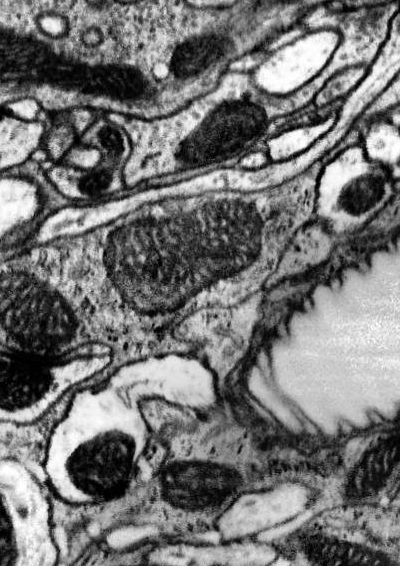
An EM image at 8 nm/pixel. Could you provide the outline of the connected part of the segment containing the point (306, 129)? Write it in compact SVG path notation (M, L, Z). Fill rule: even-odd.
M337 112L329 114L325 120L309 126L297 126L291 130L283 130L277 136L267 140L267 156L271 162L289 160L301 152L305 152L317 138L327 134L337 120Z

